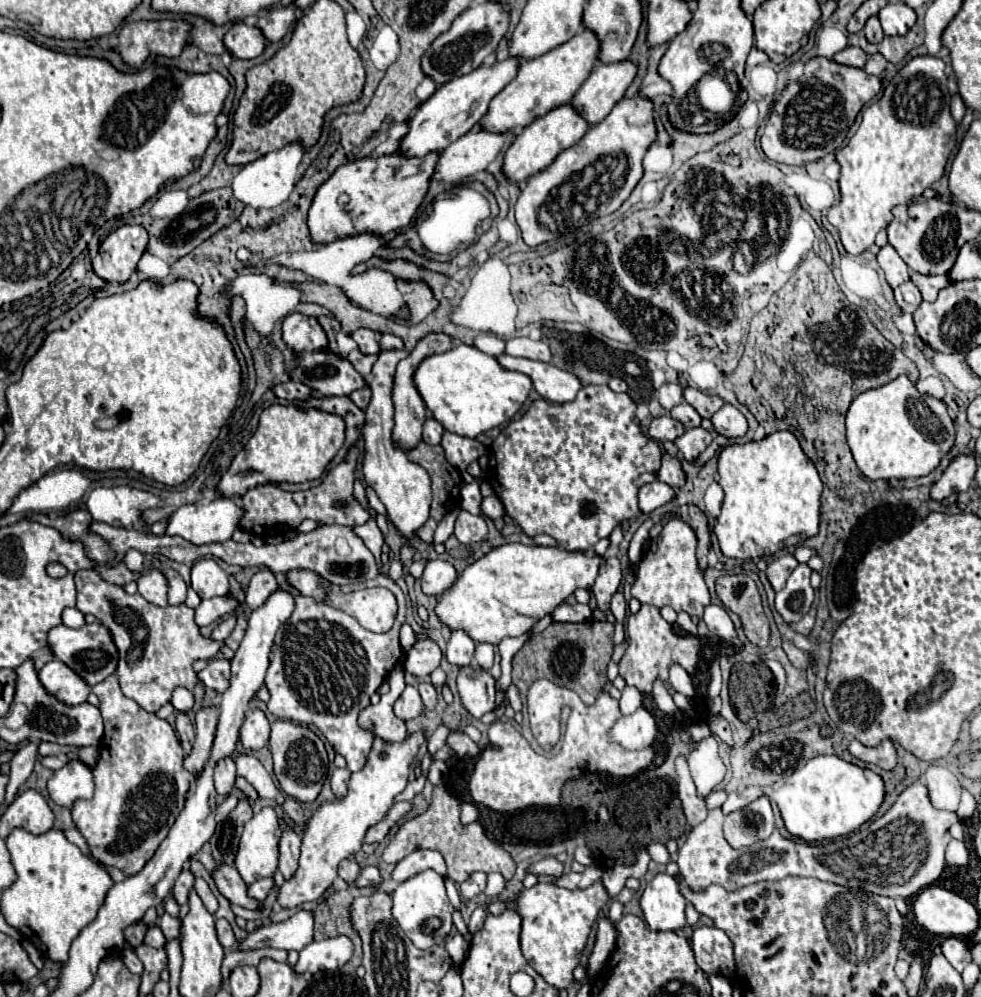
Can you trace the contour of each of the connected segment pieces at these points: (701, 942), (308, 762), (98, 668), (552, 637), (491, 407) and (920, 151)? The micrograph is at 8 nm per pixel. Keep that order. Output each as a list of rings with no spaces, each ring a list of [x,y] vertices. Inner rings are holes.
[[[698,927],[692,933],[692,949],[696,963],[704,973],[718,973],[722,967],[734,967],[732,943],[728,935],[716,927]]]
[[[276,719],[270,725],[272,725],[272,735],[270,735],[268,749],[274,759],[274,775],[280,783],[280,789],[296,801],[302,803],[316,801],[328,775],[328,755],[322,739],[312,729],[300,727],[298,723],[292,721]]]
[[[100,623],[84,625],[80,629],[70,629],[66,625],[58,625],[48,633],[48,647],[52,655],[70,667],[88,687],[102,683],[116,671],[116,647],[112,645],[112,637],[108,637],[108,629]]]
[[[608,621],[584,623],[552,623],[546,631],[532,637],[512,659],[512,683],[518,687],[520,699],[526,705],[526,691],[532,681],[546,677],[562,687],[576,691],[586,705],[594,705],[606,685],[606,665],[610,663],[614,643],[614,625]]]
[[[458,345],[446,353],[426,357],[414,373],[414,385],[432,417],[446,431],[470,439],[508,423],[532,391],[532,381],[524,373],[500,369],[494,357],[470,345]]]
[[[930,55],[914,57],[894,75],[894,79],[886,85],[882,97],[864,109],[862,123],[854,137],[850,137],[848,145],[836,151],[836,161],[840,163],[838,183],[842,197],[840,203],[828,211],[828,221],[838,229],[848,255],[860,255],[870,249],[876,235],[890,225],[892,209],[920,197],[924,189],[942,177],[956,135],[956,121],[950,115],[950,93],[946,83],[948,75],[942,59]]]

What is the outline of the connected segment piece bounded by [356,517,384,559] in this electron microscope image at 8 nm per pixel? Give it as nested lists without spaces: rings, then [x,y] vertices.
[[[370,517],[364,525],[356,527],[356,535],[362,537],[362,541],[368,545],[368,549],[374,553],[376,559],[380,559],[380,553],[382,553],[382,545],[384,545],[384,535],[382,531],[378,529],[376,525],[376,519]]]

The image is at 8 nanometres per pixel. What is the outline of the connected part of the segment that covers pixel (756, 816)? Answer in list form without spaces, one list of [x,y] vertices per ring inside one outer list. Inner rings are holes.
[[[758,797],[750,805],[726,815],[724,837],[734,847],[748,847],[766,839],[774,831],[774,815],[768,797]]]

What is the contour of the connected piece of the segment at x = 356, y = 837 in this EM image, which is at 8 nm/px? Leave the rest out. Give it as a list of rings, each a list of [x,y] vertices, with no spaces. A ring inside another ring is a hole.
[[[414,733],[400,745],[384,745],[382,741],[374,741],[368,763],[360,771],[350,775],[348,795],[334,803],[322,803],[320,809],[308,819],[306,831],[302,835],[302,853],[298,869],[292,879],[284,881],[284,885],[280,887],[278,905],[282,909],[294,909],[306,901],[316,901],[324,895],[324,891],[336,879],[338,863],[358,853],[366,829],[380,821],[390,809],[394,797],[406,789],[410,763],[422,743],[424,733]]]

